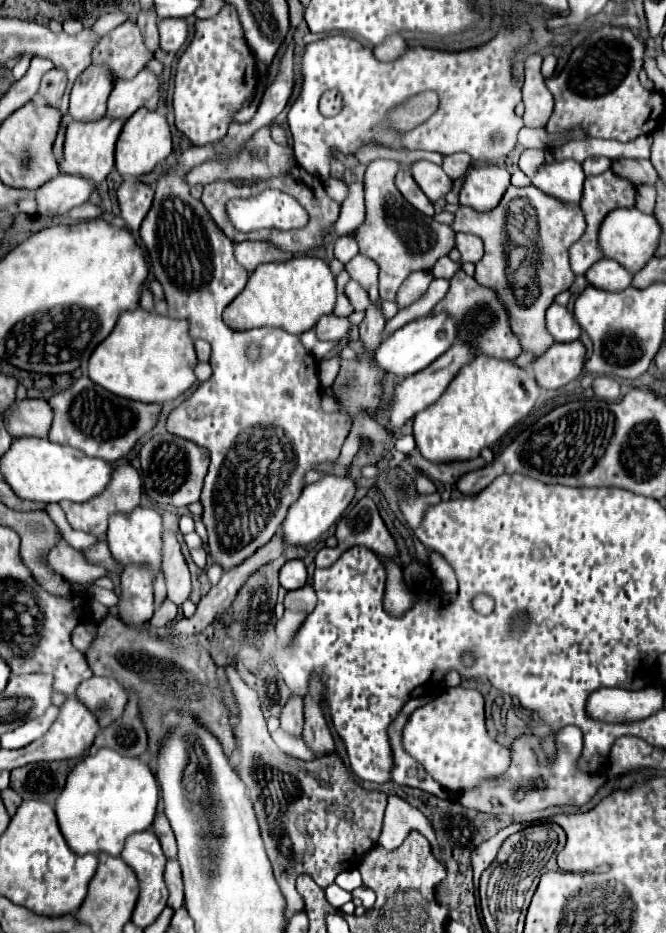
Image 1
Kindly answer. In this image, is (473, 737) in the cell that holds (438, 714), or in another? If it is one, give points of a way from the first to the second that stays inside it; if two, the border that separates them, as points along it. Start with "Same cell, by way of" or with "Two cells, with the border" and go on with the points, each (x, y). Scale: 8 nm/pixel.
Same cell, by way of (455, 739)

